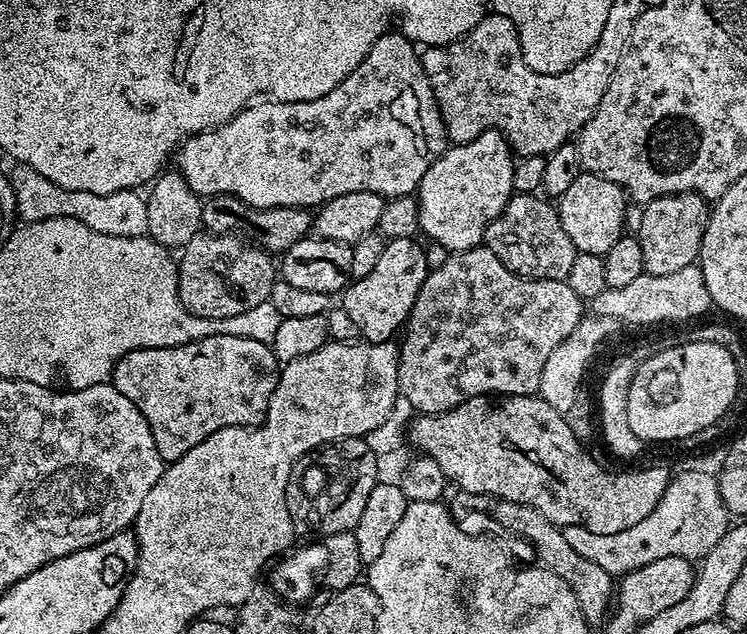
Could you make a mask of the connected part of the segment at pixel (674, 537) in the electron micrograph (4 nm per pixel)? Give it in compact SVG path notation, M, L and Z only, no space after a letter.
M680 472L669 479L658 506L654 506L651 514L642 518L638 526L630 526L630 530L618 534L594 534L582 526L566 526L562 531L566 542L570 542L582 558L598 562L598 566L607 572L623 574L638 570L658 558L681 556L699 562L718 546L729 527L730 513L722 500L719 479L708 472Z

